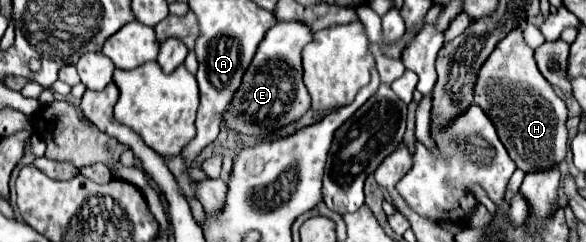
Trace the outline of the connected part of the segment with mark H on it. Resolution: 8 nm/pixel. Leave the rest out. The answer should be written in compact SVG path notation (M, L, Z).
M522 26L510 30L482 66L476 84L476 104L482 106L494 122L498 136L516 166L524 172L544 172L556 168L568 154L568 110L564 100L540 74L534 62L534 50L524 42L522 30Z

